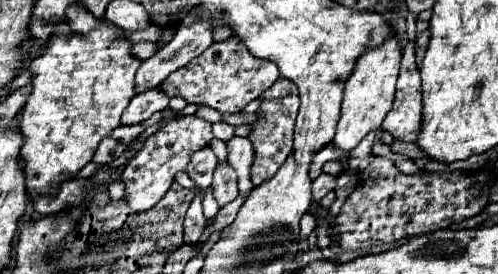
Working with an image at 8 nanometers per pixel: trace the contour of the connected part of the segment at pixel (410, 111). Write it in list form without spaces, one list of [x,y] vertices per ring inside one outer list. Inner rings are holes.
[[[408,45],[402,55],[396,99],[381,127],[387,130],[394,139],[412,143],[414,139],[418,139],[420,113],[422,113],[420,73],[414,61],[414,47]]]

